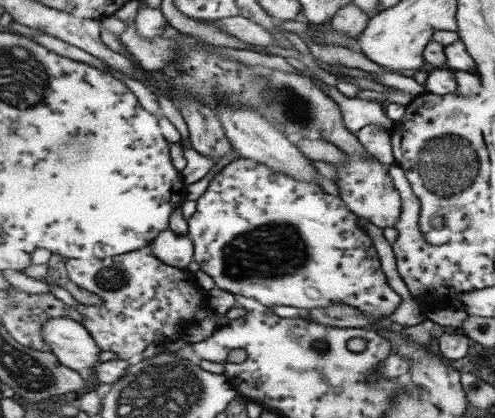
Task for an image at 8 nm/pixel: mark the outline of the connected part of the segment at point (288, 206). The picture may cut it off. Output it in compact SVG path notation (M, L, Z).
M239 158L235 162L228 164L219 174L214 176L206 192L197 201L197 212L191 219L187 220L189 234L192 236L197 248L195 261L201 264L201 270L213 278L216 282L216 287L233 292L235 295L254 298L267 307L295 306L295 308L312 311L313 308L331 308L330 306L333 303L347 303L351 306L356 306L355 308L359 308L361 312L365 312L373 320L389 318L403 304L401 294L397 294L391 288L389 280L387 280L387 274L383 270L381 256L379 256L379 250L375 248L373 238L369 236L359 223L361 217L356 212L353 212L353 209L349 208L342 196L325 192L321 185L299 180L297 177L292 177L289 173L276 171L268 164L263 164L258 160Z

